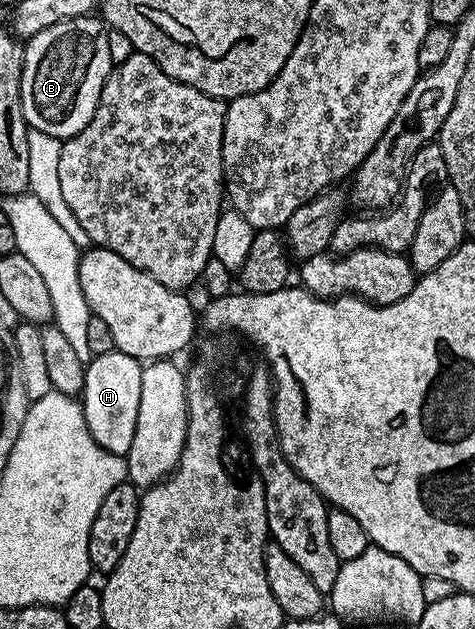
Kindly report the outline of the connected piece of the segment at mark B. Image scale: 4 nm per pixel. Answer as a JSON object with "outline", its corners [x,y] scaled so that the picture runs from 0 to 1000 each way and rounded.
{"outline":[[[179,25],[105,38],[105,45],[57,62],[51,76],[42,148],[51,192],[65,205],[116,219],[154,219],[189,197],[238,103],[227,48],[208,27]]]}

